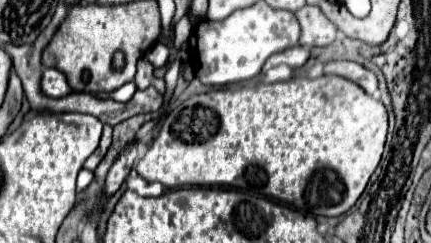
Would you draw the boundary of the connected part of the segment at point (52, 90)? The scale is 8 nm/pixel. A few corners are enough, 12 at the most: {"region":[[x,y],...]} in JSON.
{"region":[[45,69],[41,93],[59,99],[73,93],[61,71]]}

